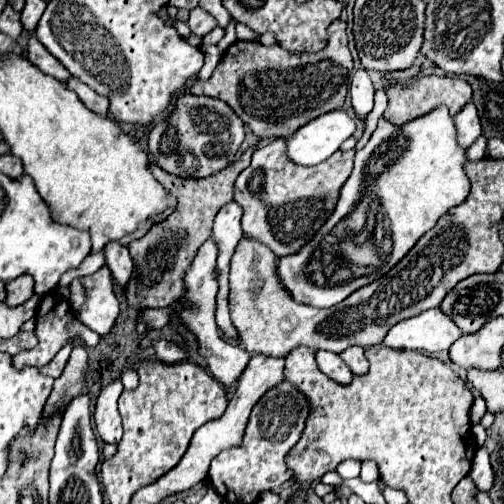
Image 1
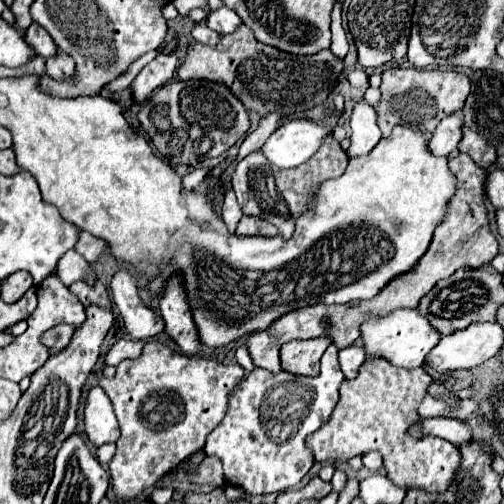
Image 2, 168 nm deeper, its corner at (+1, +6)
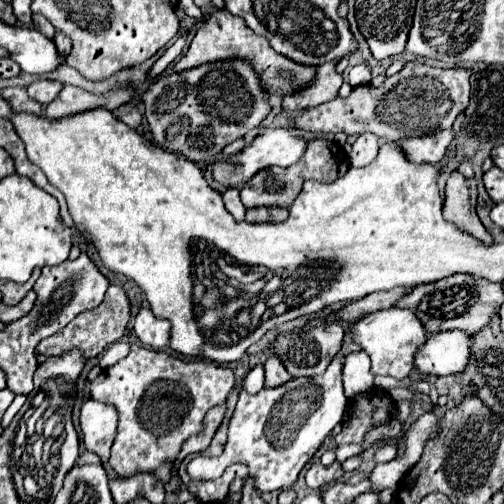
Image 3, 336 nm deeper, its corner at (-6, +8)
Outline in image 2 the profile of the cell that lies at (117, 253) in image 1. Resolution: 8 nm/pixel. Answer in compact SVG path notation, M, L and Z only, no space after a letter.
M121 268L111 282L113 300L125 320L125 330L133 340L149 340L163 332L163 318L157 310L145 306L139 298L135 278L129 270Z

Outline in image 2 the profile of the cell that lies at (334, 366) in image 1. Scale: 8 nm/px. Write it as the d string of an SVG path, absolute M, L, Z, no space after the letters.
M329 346L321 358L321 374L317 378L297 378L295 382L281 382L281 374L271 374L262 368L255 368L229 396L229 410L221 424L209 434L205 444L205 454L217 456L223 462L225 478L229 484L243 488L251 496L285 492L295 486L313 466L313 454L305 444L305 438L321 428L329 420L337 400L339 386L345 380L337 360L337 346Z

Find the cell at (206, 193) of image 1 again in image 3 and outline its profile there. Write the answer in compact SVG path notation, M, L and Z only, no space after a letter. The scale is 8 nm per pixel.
M328 62L318 66L316 84L312 84L312 88L304 88L304 92L298 92L296 96L286 96L282 100L282 110L300 112L336 98L336 92L344 82L342 76L336 72L336 64L338 62Z

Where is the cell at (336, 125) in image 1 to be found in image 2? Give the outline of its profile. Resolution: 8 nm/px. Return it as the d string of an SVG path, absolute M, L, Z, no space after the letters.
M307 118L289 120L271 134L261 152L277 168L295 168L307 162L317 152L321 140L327 134L329 130L321 122L313 122Z

